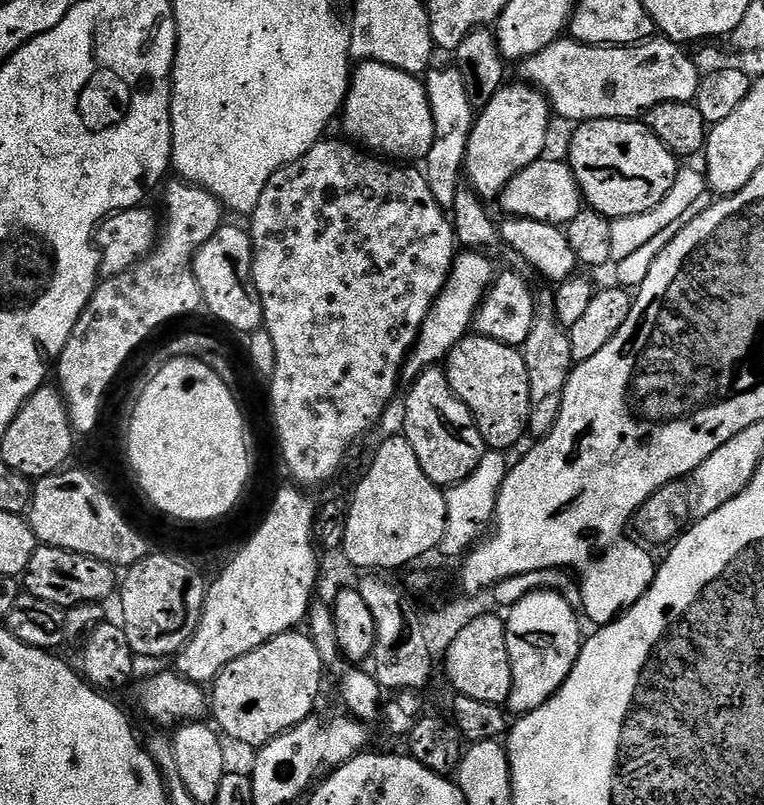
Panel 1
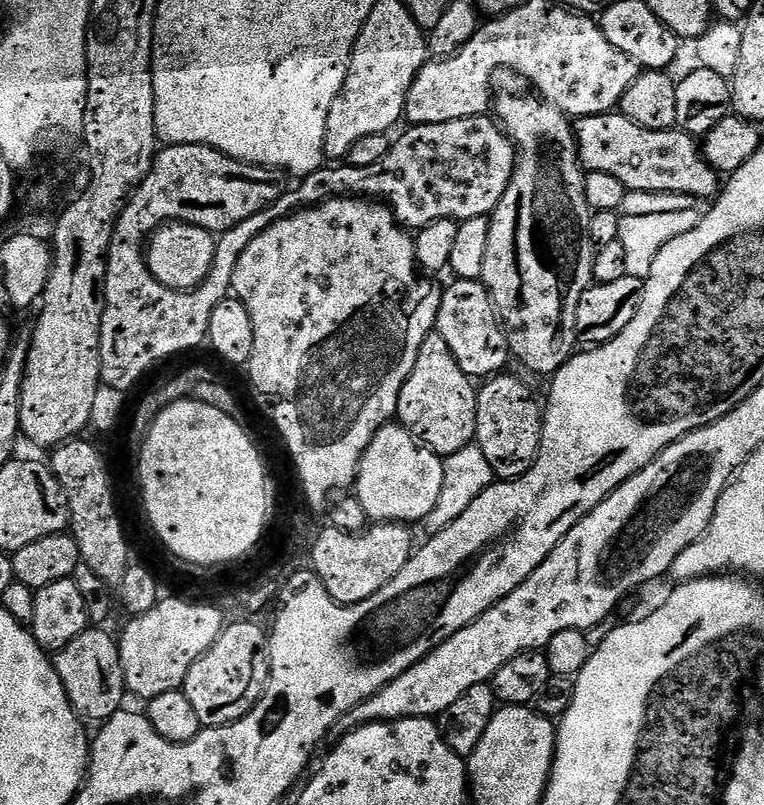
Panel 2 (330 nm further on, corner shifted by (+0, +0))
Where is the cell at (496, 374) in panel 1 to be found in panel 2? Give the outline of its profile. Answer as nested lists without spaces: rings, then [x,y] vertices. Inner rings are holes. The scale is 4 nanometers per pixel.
[[[497,374],[485,379],[476,393],[474,444],[486,456],[494,476],[500,480],[516,480],[530,470],[540,449],[540,435],[544,429],[541,401],[539,404],[532,397],[531,390],[518,377],[508,375]]]

